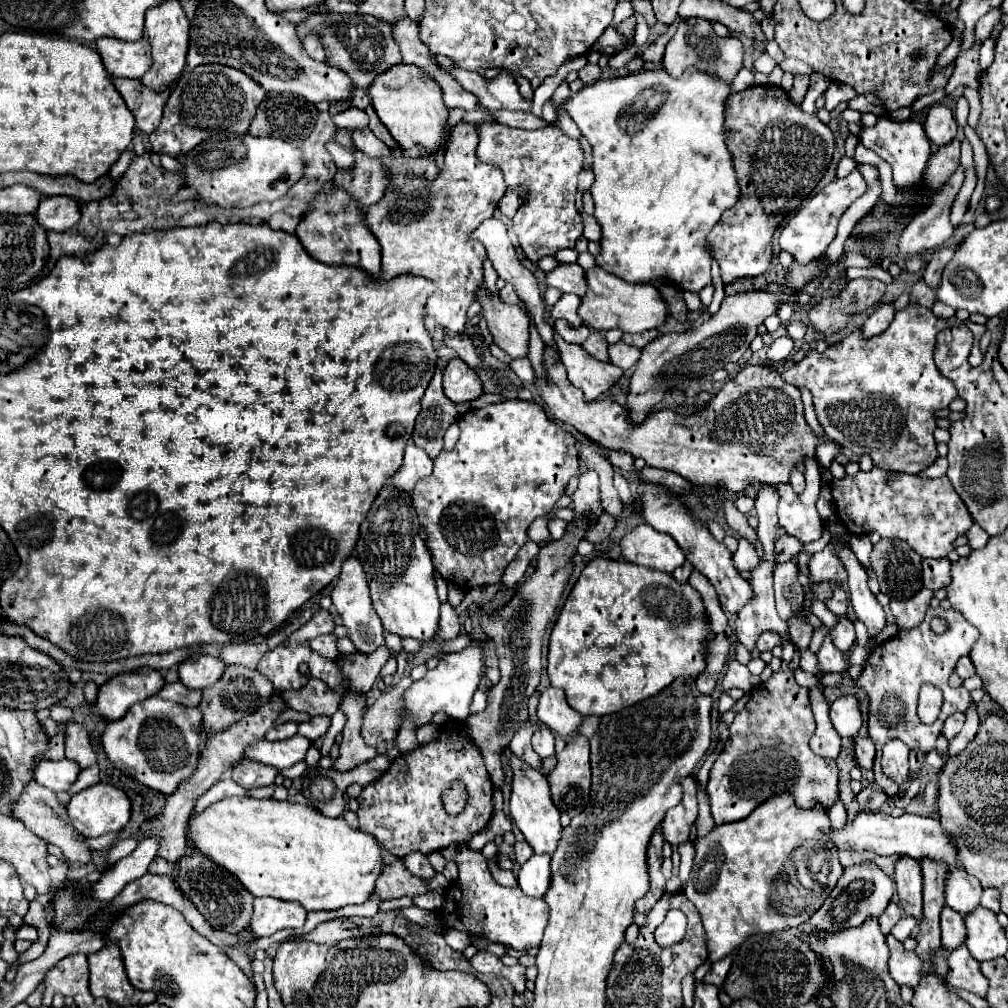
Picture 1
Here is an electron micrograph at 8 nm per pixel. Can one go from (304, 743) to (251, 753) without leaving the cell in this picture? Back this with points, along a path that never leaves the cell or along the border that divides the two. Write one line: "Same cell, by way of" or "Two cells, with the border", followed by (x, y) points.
Same cell, by way of (290, 760)

